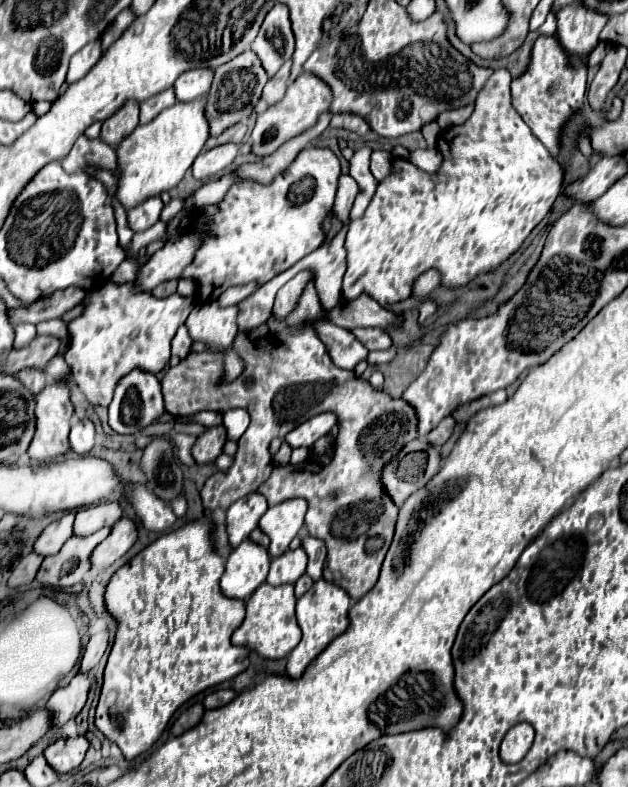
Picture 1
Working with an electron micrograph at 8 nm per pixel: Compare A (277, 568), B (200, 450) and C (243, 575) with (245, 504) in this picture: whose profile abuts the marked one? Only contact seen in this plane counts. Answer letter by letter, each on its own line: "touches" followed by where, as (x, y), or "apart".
A: apart
B: apart
C: touches (239, 544)

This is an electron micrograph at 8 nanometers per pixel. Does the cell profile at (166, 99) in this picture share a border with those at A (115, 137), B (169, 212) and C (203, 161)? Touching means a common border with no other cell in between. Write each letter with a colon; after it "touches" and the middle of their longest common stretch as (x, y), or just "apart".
A: touches (139, 113)
B: apart
C: apart

